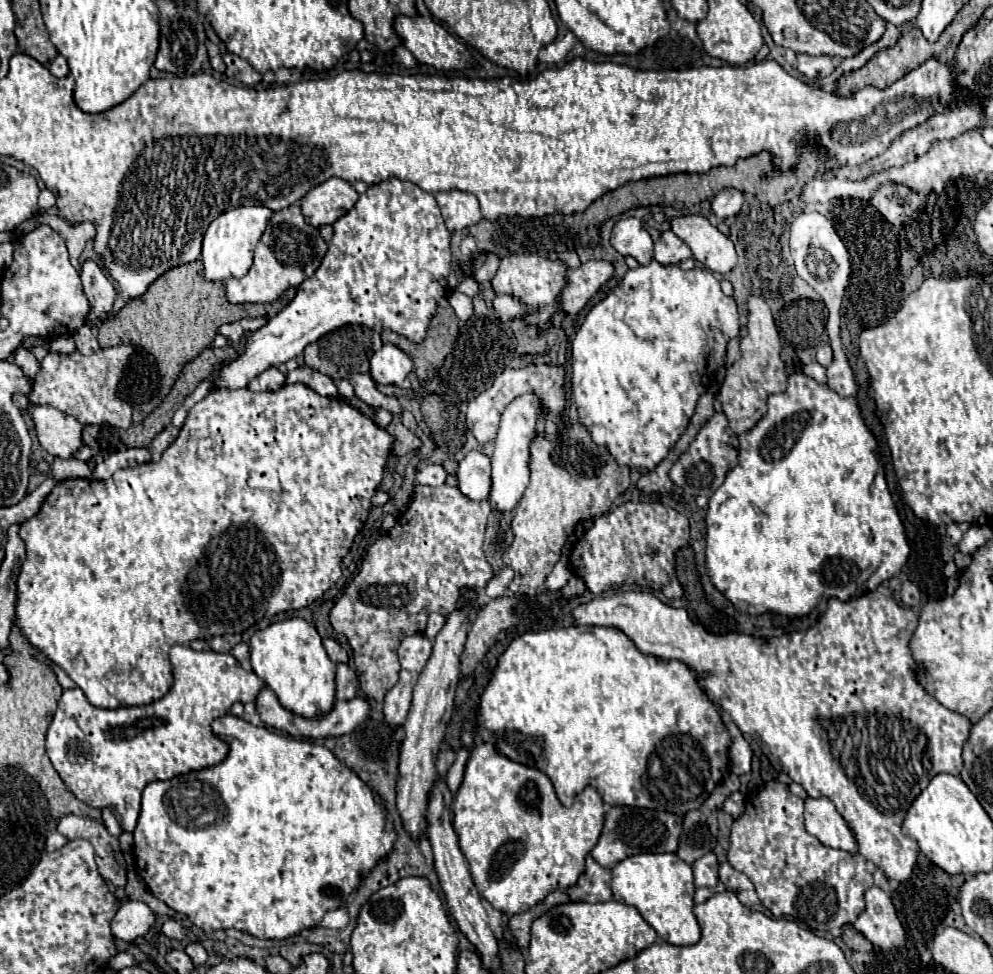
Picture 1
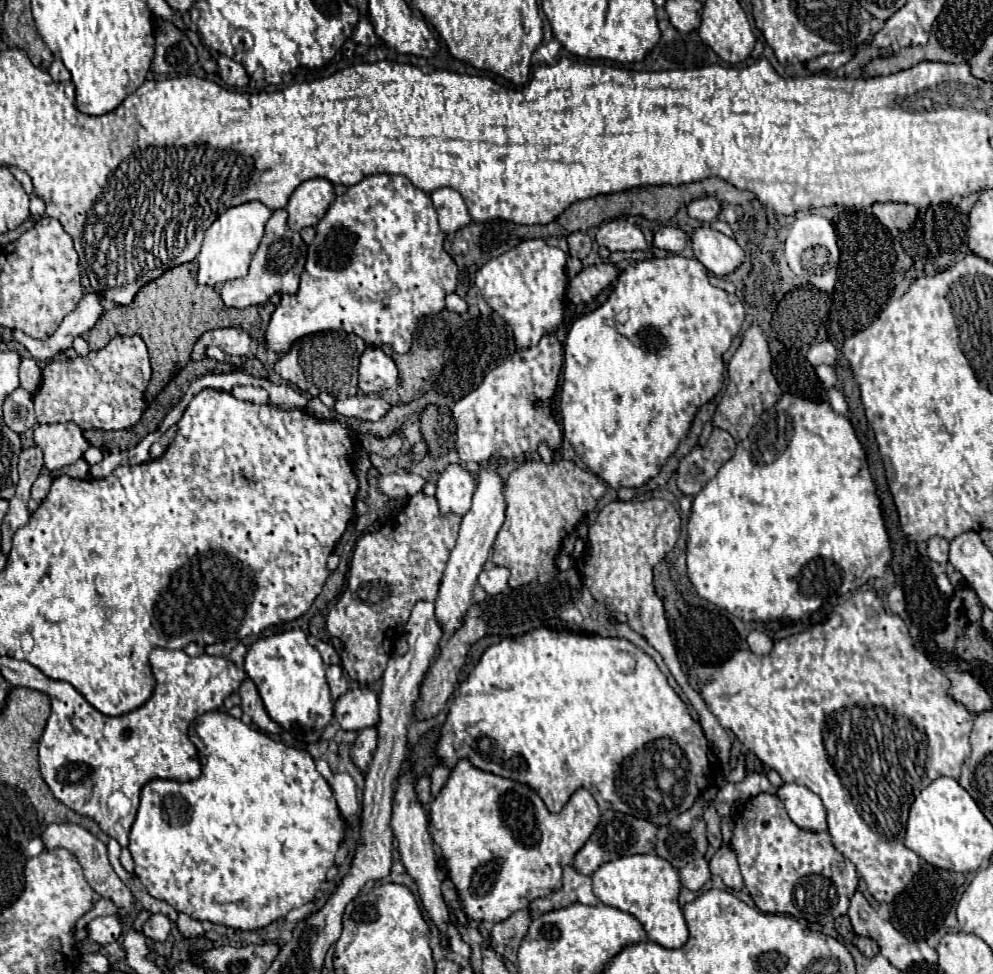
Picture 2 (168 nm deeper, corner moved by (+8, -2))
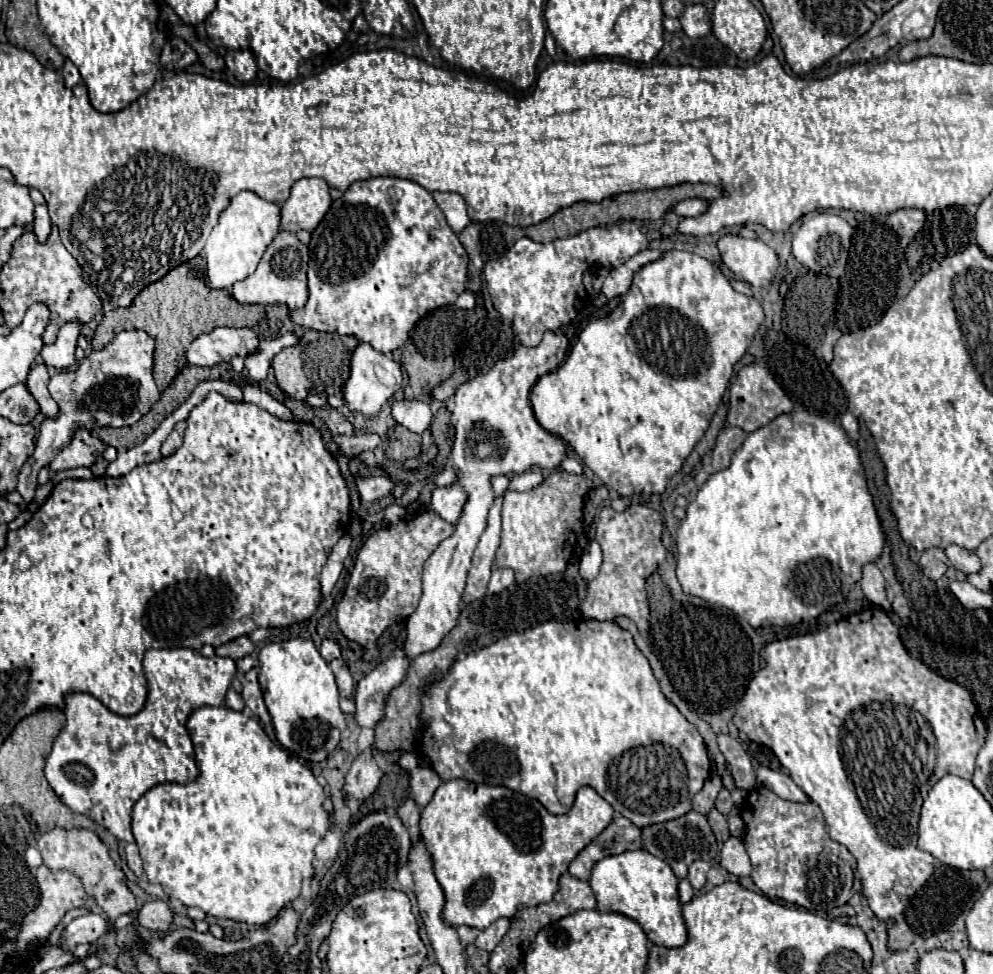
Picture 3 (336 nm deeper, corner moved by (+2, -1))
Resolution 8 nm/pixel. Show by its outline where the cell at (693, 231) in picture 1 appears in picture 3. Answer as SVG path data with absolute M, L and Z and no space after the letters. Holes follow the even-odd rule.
M725 234L717 242L721 260L741 280L759 288L769 284L777 272L777 254L761 240L747 240L735 234Z

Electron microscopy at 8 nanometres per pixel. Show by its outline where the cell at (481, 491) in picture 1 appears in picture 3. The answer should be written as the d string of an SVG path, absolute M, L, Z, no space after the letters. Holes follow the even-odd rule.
M451 484L445 488L433 490L431 508L439 518L443 518L449 524L455 524L455 520L459 520L459 516L461 516L465 500L467 500L467 494L463 492L463 488Z

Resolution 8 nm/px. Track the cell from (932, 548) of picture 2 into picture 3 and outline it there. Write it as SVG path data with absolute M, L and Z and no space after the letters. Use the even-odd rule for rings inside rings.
M929 548L929 550L925 550L925 552L921 554L919 566L921 566L923 574L925 574L929 580L935 582L935 580L939 580L939 578L945 574L945 570L949 568L949 560L947 560L943 548Z

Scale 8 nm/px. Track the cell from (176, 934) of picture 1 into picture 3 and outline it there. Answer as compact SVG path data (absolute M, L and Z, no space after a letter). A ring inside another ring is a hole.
M151 898L149 902L145 902L143 908L139 908L137 912L137 922L143 928L155 930L155 932L167 932L173 920L173 912L169 910L167 902Z

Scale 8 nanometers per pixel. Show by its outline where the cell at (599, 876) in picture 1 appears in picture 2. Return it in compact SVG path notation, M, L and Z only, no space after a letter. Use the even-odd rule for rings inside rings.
M567 865L563 869L563 887L559 891L553 891L547 897L541 897L531 903L531 913L535 917L537 913L547 913L551 909L561 909L571 903L583 903L583 905L599 905L599 899L593 895L591 877L579 873L573 865Z

